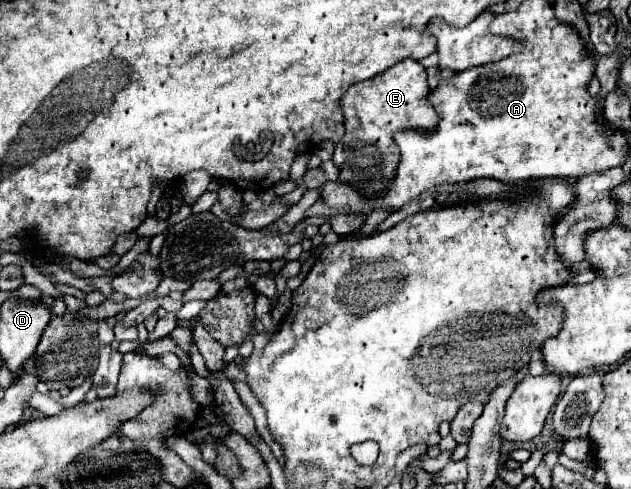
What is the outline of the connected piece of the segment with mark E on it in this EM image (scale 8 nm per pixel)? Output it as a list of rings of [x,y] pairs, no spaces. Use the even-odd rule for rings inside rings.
[[[404,60],[390,70],[350,86],[342,98],[346,134],[342,142],[336,144],[334,164],[340,168],[340,182],[356,186],[364,198],[376,198],[380,192],[388,190],[400,162],[400,150],[396,148],[394,134],[410,128],[418,132],[432,132],[438,126],[438,114],[428,102],[428,82],[426,70],[416,60]]]

